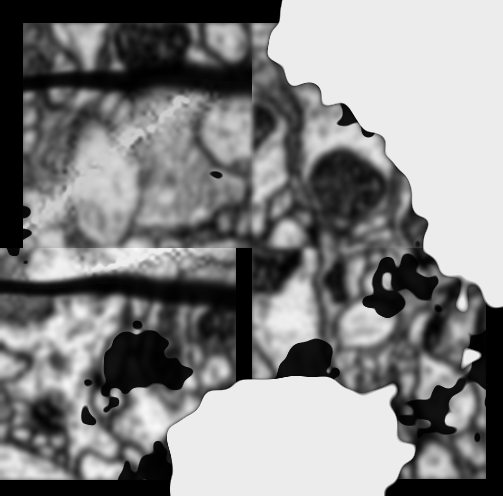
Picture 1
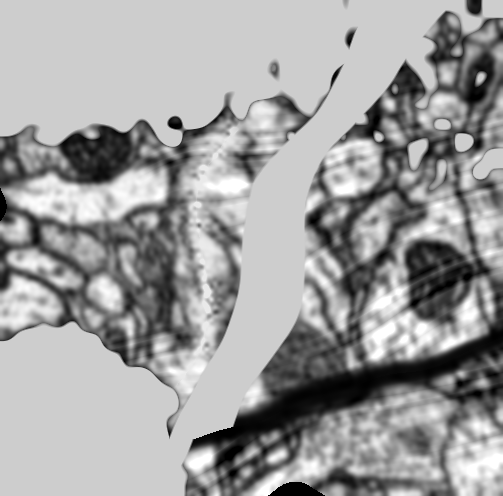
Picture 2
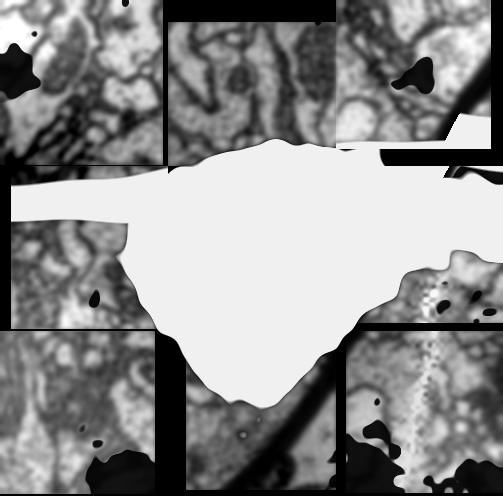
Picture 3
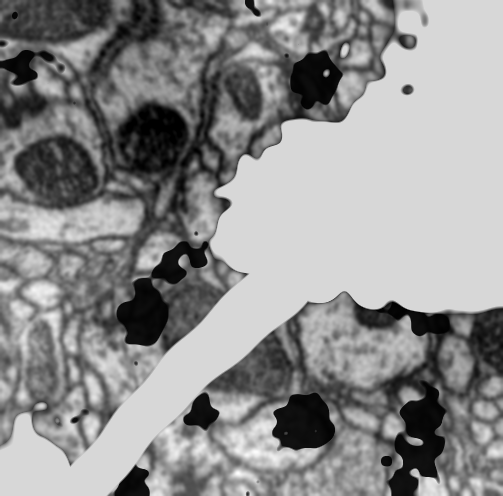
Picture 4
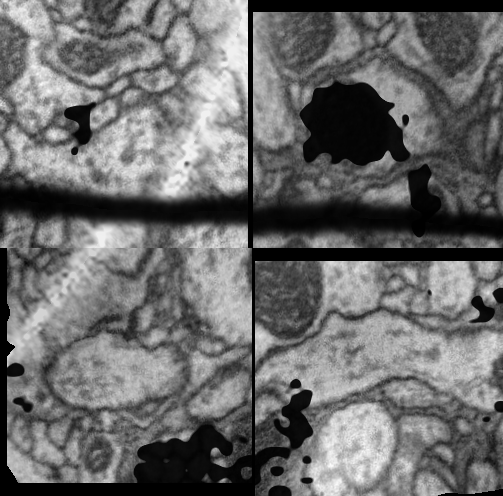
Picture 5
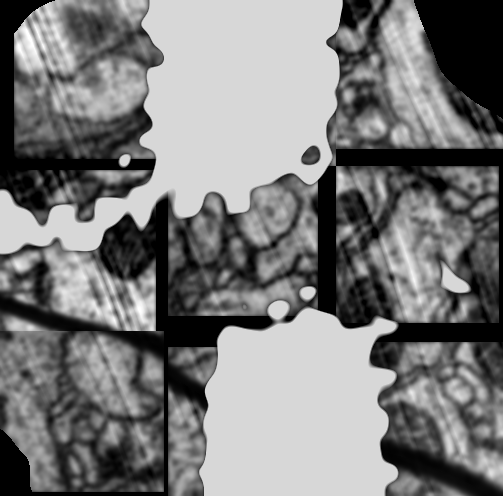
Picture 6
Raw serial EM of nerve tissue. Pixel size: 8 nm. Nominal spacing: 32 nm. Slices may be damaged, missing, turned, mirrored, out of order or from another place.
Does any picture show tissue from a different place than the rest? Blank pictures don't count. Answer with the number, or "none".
3

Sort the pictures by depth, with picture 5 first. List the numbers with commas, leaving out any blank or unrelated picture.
5, 1, 4, 2, 6

